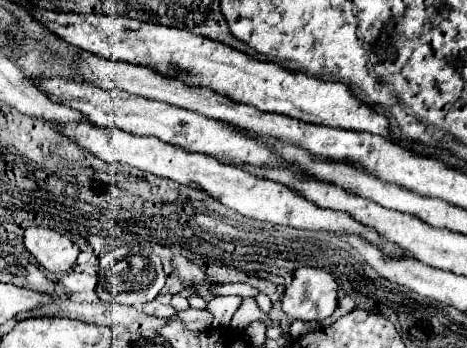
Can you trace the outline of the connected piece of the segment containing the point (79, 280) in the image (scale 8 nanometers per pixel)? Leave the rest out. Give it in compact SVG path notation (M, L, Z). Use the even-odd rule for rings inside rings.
M67 273L61 279L61 283L67 293L83 293L83 291L93 291L97 285L97 279L87 273Z

